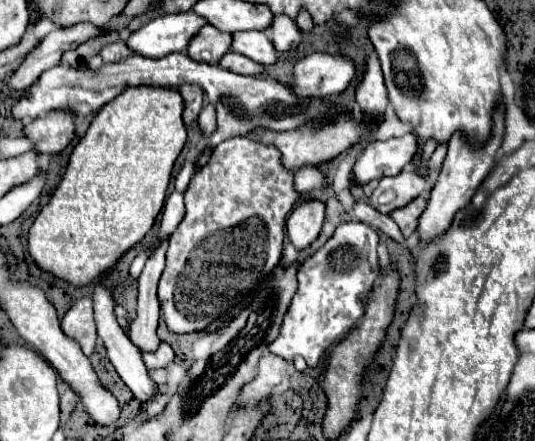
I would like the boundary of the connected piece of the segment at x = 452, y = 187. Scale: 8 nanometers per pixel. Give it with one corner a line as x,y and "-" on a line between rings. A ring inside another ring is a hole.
502,107
496,109
494,113
494,135
490,137
490,141
482,147
482,149
472,149
460,133
456,133
452,139
450,139
450,145
448,145
448,155
444,159
444,165
442,165
442,171
438,175
438,181
434,185
434,189
430,191
430,199
428,199
428,205
424,209
424,213
420,215
418,219
418,227
416,227
416,233
420,237
420,243
430,243
438,237
442,237
446,233
446,229
450,227
454,215
464,209
470,199
474,197
474,193
478,191
478,187
482,185
482,181
486,179
486,175
490,173
492,169
492,163
494,163
494,155
496,151
500,149
500,143
502,143
502,135
504,135
504,113
502,113

